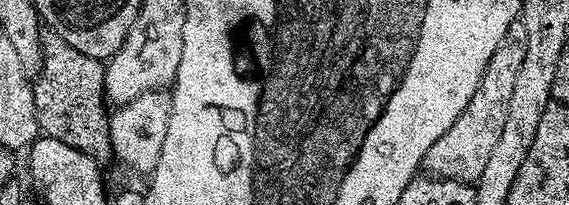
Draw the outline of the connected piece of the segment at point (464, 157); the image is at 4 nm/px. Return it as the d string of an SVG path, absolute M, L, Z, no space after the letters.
M519 18L515 22L511 22L503 42L499 42L495 54L491 54L491 62L479 82L471 102L467 102L463 114L459 114L459 118L455 118L451 130L447 130L447 134L443 134L443 138L439 138L439 142L435 142L435 146L431 146L431 150L427 150L423 165L426 173L440 176L443 180L458 180L464 184L473 184L479 178L479 174L483 174L483 170L487 166L487 158L491 155L491 149L499 142L499 134L503 134L503 122L507 122L507 106L511 106L511 94L515 91L515 78L519 75L519 69L523 67L523 58L526 54L527 26L523 26L523 22Z

